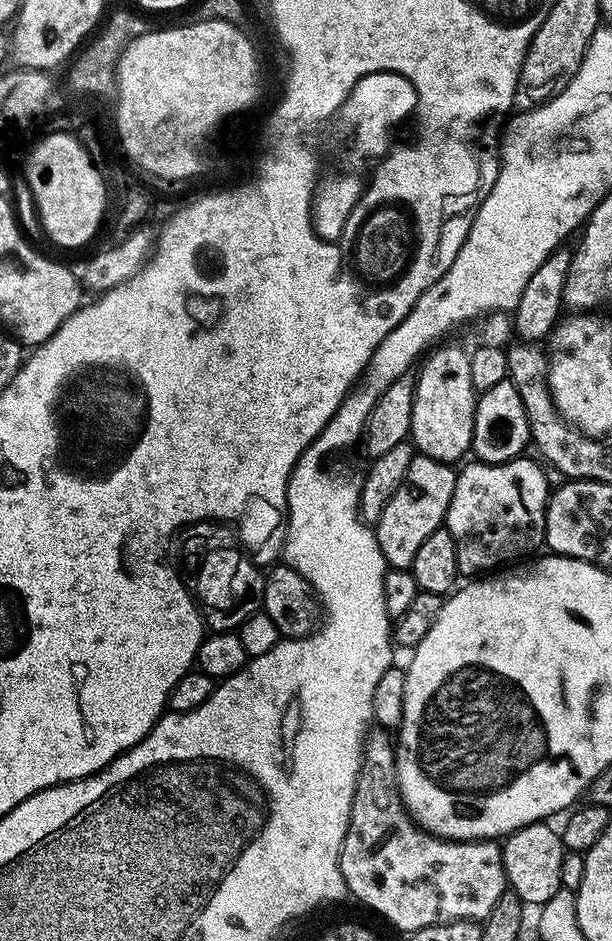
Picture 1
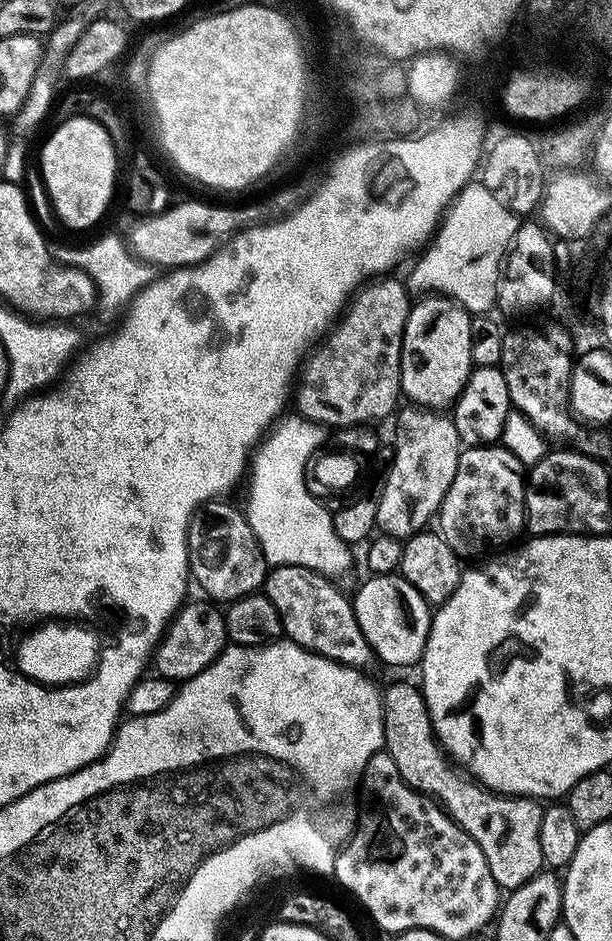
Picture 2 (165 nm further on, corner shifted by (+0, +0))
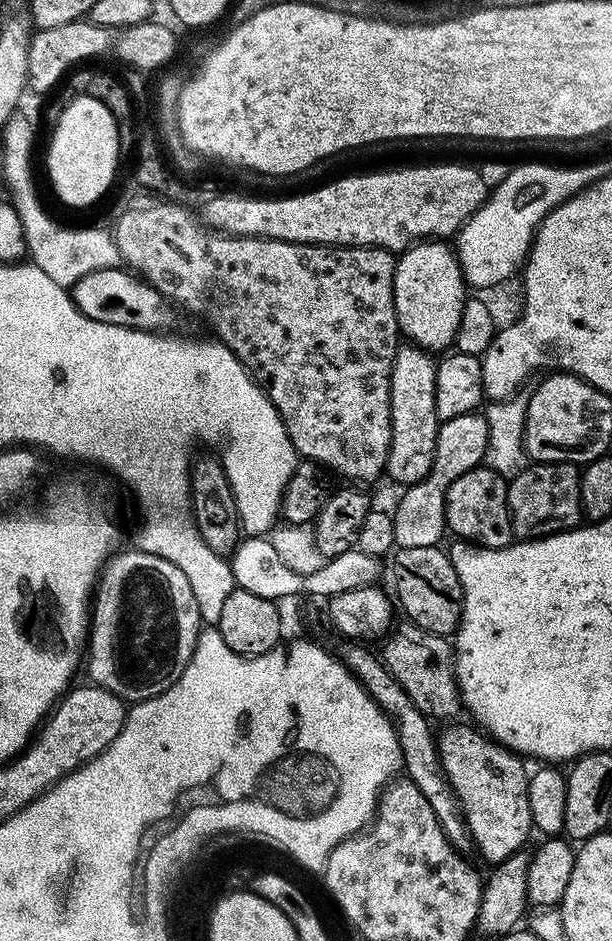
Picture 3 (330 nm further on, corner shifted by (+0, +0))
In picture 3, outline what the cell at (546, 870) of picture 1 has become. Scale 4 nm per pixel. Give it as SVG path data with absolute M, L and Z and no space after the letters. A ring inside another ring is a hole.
M460 724L457 728L448 728L438 736L440 750L440 769L448 779L448 785L456 793L460 811L464 817L464 825L468 827L471 843L489 860L489 865L500 864L525 847L528 835L533 835L532 819L530 818L530 802L528 801L529 769L524 769L525 761L517 753L509 751L483 731L475 727L467 728Z

